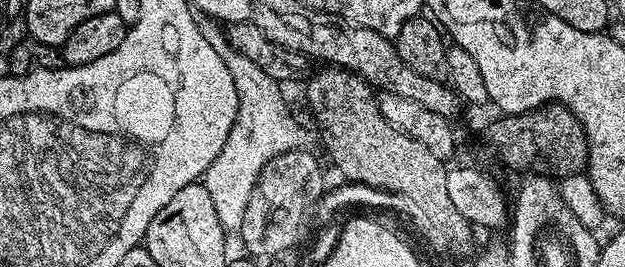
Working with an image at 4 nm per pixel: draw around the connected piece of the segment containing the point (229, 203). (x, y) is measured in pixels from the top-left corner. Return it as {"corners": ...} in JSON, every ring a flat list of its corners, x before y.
{"corners":[[203,21,201,27,208,44,212,44,224,64,228,64,232,84,236,84,238,93,238,115,232,124,232,132,224,148,220,148,220,156,216,156,214,163,206,170,204,185,212,196,212,204,216,207,216,216,220,216,222,227,228,232,238,232,242,229,248,200,262,170,276,156,287,154,289,150,303,149,307,145,306,130,290,115,286,98,282,95,283,87,276,79,268,76,268,72,260,72,252,60,234,51,226,41,225,33,213,21]]}

